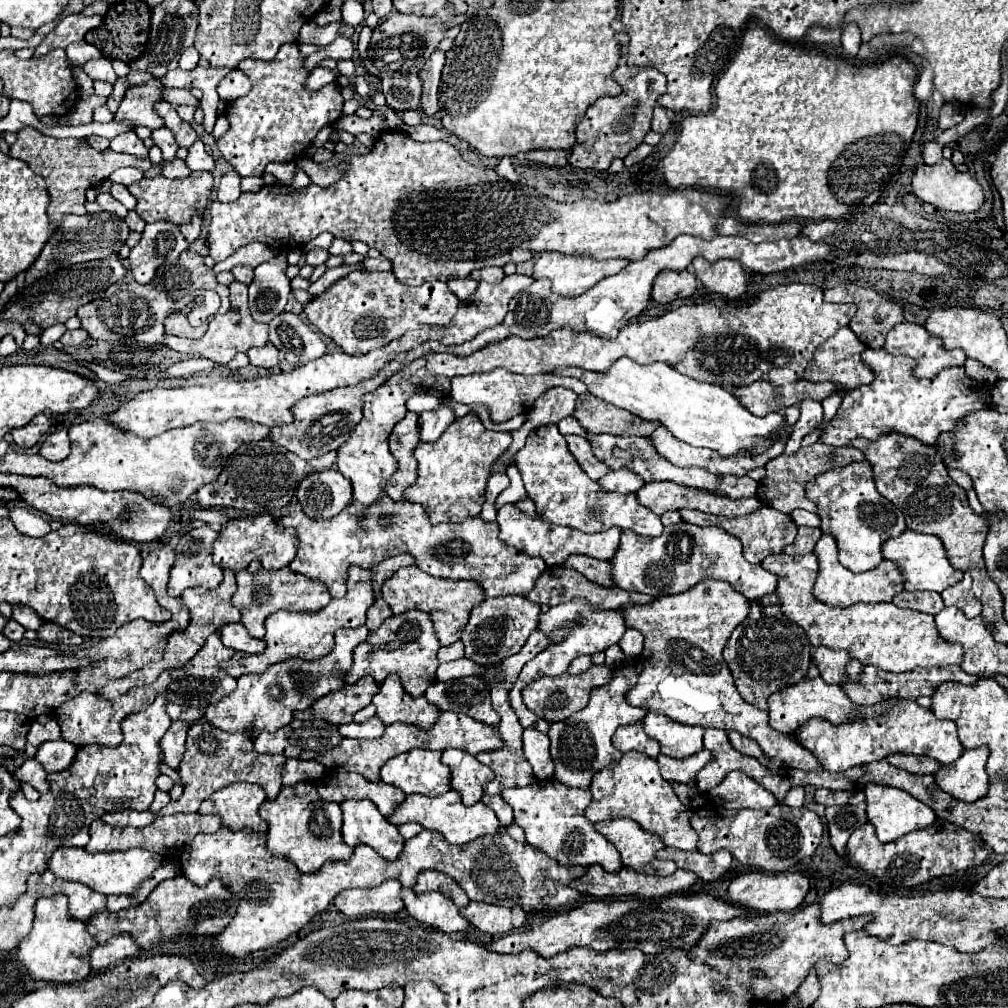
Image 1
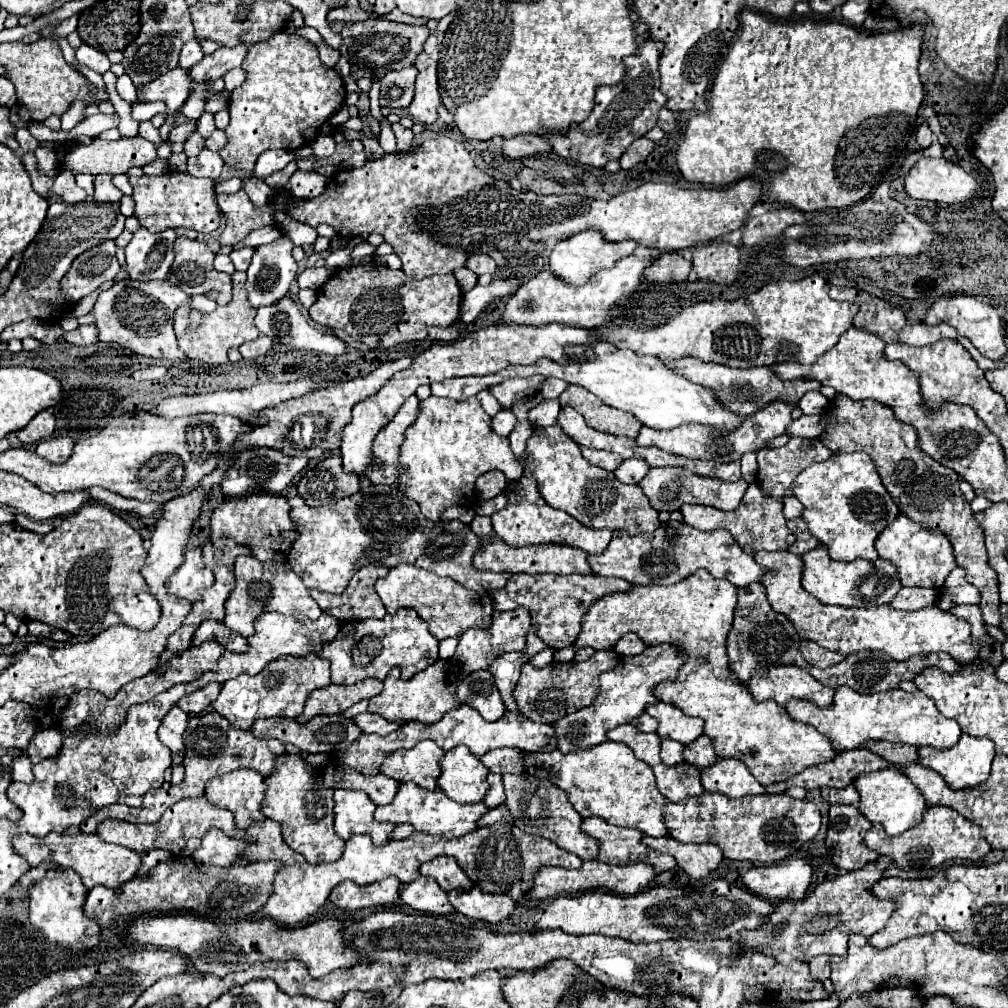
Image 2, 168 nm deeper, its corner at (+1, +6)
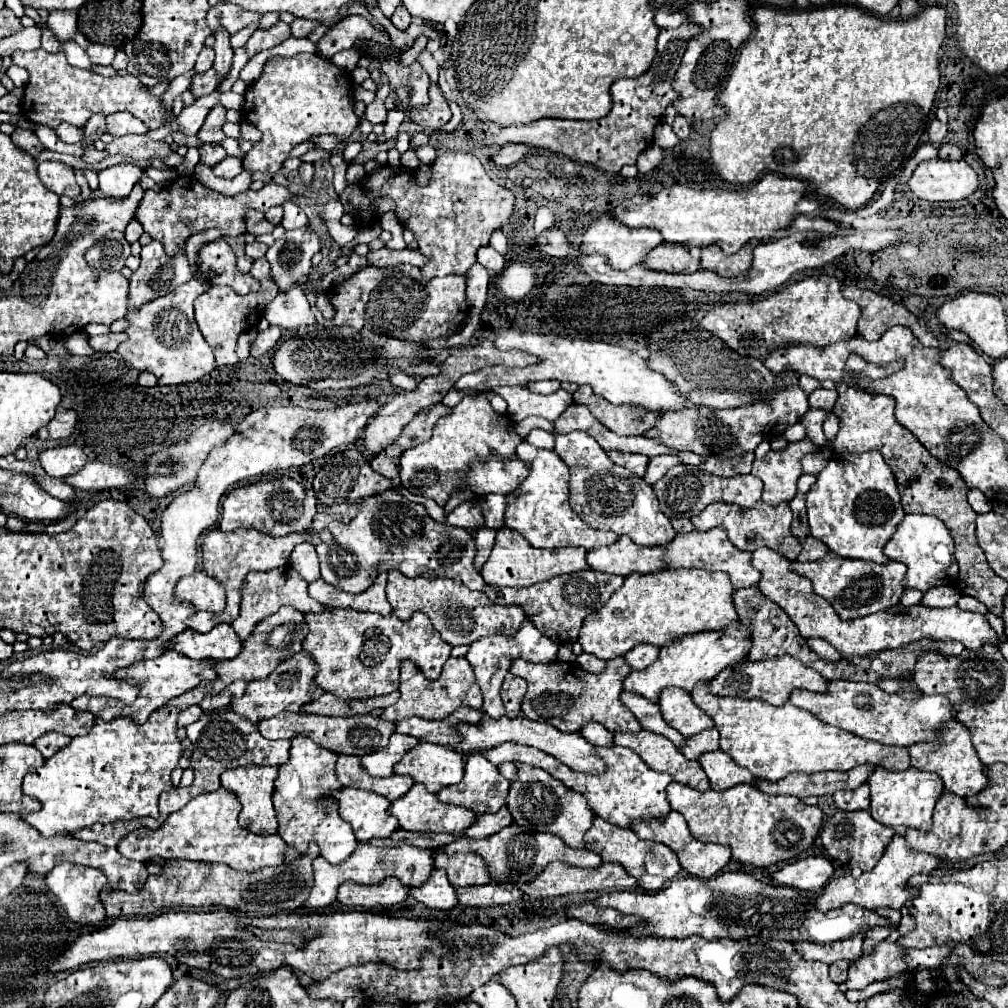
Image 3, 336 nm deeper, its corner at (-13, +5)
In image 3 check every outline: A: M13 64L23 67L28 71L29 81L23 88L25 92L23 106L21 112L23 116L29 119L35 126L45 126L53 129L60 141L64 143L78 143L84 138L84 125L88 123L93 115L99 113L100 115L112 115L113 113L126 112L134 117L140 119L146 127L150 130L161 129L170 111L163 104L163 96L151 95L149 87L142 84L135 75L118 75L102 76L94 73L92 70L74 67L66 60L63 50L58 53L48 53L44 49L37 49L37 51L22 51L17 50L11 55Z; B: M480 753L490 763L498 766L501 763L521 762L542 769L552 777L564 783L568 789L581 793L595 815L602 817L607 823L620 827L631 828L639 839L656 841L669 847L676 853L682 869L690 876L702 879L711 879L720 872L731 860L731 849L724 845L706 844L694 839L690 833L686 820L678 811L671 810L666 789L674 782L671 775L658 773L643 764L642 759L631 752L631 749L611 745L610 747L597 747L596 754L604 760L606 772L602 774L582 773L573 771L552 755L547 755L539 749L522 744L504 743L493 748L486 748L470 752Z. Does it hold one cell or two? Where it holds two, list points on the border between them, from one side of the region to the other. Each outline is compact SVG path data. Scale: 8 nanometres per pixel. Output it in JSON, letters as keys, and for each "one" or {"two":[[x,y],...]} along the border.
{"A":{"two":[[81,128],[68,122],[61,122],[53,129]]},"B":{"two":[[670,809],[661,817],[635,818],[630,823],[631,827]]}}

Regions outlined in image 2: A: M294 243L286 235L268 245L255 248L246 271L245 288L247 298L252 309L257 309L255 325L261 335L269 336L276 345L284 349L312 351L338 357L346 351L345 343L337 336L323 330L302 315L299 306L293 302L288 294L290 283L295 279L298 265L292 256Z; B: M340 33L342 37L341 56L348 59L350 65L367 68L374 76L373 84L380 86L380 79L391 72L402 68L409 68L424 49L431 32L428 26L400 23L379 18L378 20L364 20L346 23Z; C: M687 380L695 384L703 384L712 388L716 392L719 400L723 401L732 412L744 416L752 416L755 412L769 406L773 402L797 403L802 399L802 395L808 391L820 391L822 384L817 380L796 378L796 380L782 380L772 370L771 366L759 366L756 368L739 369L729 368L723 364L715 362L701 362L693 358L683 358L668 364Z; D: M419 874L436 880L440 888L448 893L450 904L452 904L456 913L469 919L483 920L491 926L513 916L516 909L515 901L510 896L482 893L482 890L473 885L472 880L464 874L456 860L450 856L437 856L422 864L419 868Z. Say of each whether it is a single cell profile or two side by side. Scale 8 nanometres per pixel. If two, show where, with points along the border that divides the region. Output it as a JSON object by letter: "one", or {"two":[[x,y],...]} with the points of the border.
{"A":{"two":[[286,295],[274,303],[261,305],[257,309]]},"B":"one","C":"one","D":{"two":[[473,887],[466,890],[452,889],[448,893]]}}

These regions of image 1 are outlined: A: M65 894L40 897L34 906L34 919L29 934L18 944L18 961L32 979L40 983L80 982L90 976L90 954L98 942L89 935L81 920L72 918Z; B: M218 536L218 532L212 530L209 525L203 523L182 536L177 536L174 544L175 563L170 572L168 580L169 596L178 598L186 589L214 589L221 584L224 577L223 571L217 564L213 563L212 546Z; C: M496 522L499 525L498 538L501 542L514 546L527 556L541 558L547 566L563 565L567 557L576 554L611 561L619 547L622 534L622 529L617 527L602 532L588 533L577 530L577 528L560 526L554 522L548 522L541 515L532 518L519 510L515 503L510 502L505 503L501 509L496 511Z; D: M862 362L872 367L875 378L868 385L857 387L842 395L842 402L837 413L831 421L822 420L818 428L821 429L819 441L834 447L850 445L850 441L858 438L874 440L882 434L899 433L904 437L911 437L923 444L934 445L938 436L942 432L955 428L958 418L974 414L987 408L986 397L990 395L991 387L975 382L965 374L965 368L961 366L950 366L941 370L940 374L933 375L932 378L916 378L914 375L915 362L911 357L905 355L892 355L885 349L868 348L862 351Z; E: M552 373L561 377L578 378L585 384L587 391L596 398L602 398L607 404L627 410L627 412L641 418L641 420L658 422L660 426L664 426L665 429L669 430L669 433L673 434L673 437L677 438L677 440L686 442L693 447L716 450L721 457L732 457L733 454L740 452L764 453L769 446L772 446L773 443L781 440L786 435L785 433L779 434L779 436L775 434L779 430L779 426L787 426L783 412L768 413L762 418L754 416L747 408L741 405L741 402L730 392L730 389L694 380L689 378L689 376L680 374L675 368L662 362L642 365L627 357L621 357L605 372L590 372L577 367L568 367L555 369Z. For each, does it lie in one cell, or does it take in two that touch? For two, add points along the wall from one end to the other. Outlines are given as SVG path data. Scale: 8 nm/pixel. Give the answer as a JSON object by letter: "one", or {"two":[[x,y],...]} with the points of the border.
{"A":"one","B":"one","C":"one","D":"one","E":"one"}

